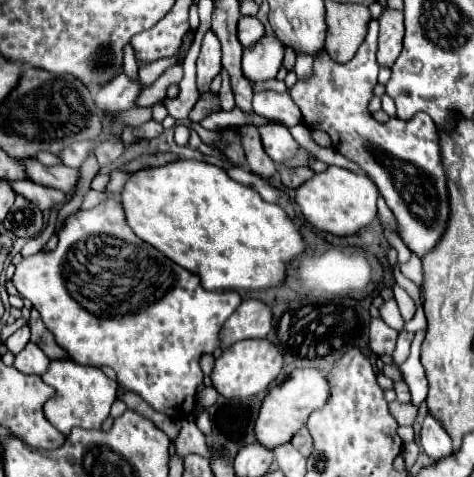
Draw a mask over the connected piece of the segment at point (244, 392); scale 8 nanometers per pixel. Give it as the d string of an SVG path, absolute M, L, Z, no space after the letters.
M245 339L227 347L223 355L215 361L215 369L211 373L213 385L219 395L227 399L245 399L253 397L269 387L269 383L279 375L283 367L283 355L279 349L267 339Z

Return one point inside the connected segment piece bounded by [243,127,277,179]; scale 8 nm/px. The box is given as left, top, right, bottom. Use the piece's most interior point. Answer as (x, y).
(260, 165)

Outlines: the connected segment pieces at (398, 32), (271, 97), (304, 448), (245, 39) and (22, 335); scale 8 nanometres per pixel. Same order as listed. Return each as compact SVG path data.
M385 9L379 17L379 49L377 49L377 63L381 67L391 67L401 53L403 47L403 13Z
M273 91L257 93L253 95L253 111L267 119L281 121L285 125L301 123L301 111L293 103L289 93L273 93Z
M303 427L295 437L293 437L293 447L303 455L303 457L309 457L311 455L311 447L313 447L313 439L311 439L311 433Z
M241 17L237 25L237 37L243 47L251 47L259 37L263 37L265 29L257 17Z
M25 325L23 329L19 329L19 331L15 331L7 341L5 341L5 345L7 345L7 349L13 353L13 355L17 355L25 345L29 343L29 327Z

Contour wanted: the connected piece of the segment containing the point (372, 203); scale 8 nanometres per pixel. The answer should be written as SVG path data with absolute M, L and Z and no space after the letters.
M327 167L295 189L295 203L299 205L303 219L315 229L333 235L351 235L377 217L377 187L365 175L341 167Z

